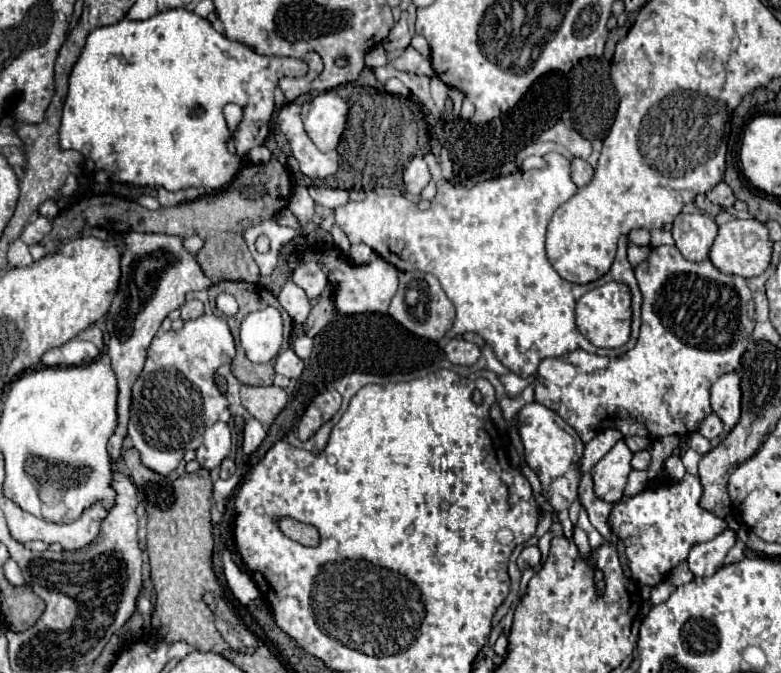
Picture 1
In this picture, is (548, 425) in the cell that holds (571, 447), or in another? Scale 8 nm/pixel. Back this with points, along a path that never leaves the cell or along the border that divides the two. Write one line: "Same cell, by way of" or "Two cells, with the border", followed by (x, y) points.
Same cell, by way of (571, 446)

